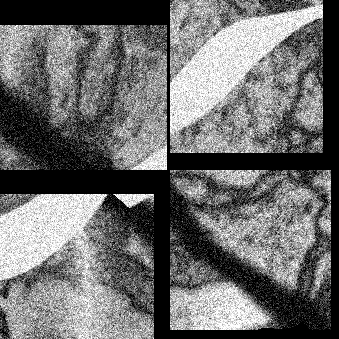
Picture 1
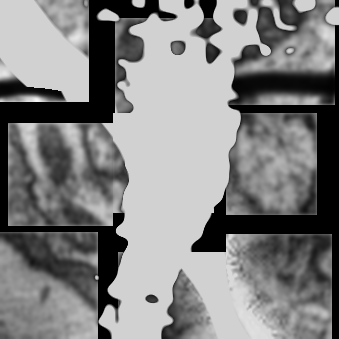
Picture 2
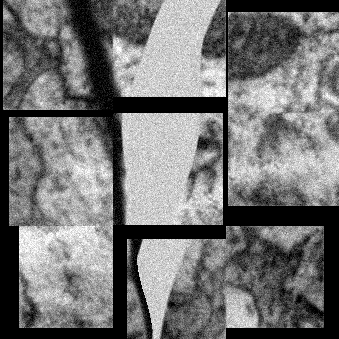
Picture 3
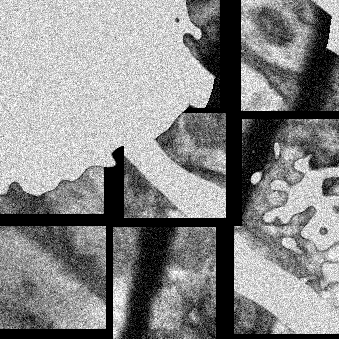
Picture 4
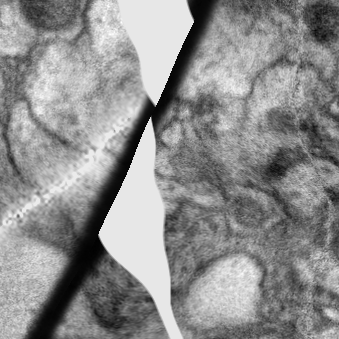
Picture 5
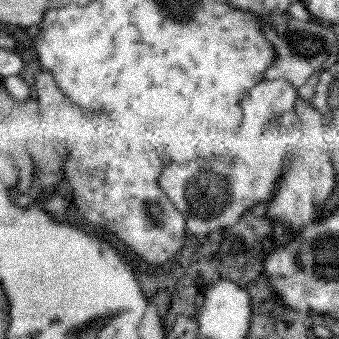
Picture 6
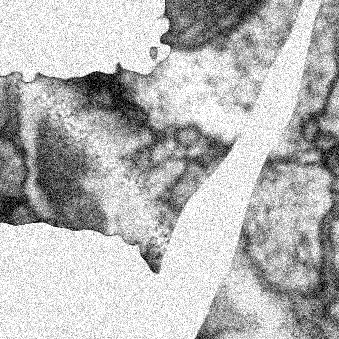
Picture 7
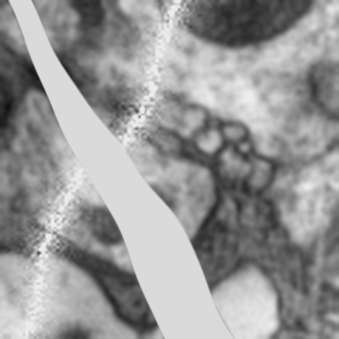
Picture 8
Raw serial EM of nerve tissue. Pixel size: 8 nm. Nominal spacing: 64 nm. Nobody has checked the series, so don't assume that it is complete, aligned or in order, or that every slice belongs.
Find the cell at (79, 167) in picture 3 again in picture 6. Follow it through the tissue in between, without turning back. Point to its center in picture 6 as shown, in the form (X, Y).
(113, 176)

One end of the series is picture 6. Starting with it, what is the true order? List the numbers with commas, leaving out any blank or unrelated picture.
6, 5, 4, 3, 8, 2, 7, 1

